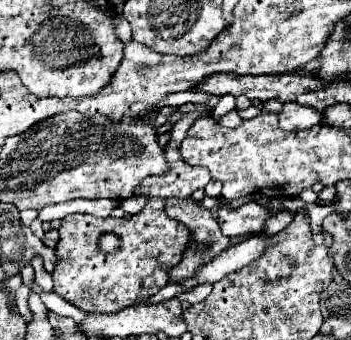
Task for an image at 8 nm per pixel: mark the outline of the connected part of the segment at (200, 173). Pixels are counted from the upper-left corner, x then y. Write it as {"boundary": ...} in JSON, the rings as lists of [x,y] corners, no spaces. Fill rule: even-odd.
{"boundary":[[[195,111],[187,113],[175,127],[169,131],[171,141],[167,145],[165,157],[169,161],[169,173],[163,177],[147,177],[135,191],[135,195],[149,195],[149,197],[175,197],[175,199],[187,199],[195,189],[205,187],[211,181],[211,175],[205,167],[191,167],[179,159],[179,143],[187,135],[187,129],[191,123],[201,117]]]}

